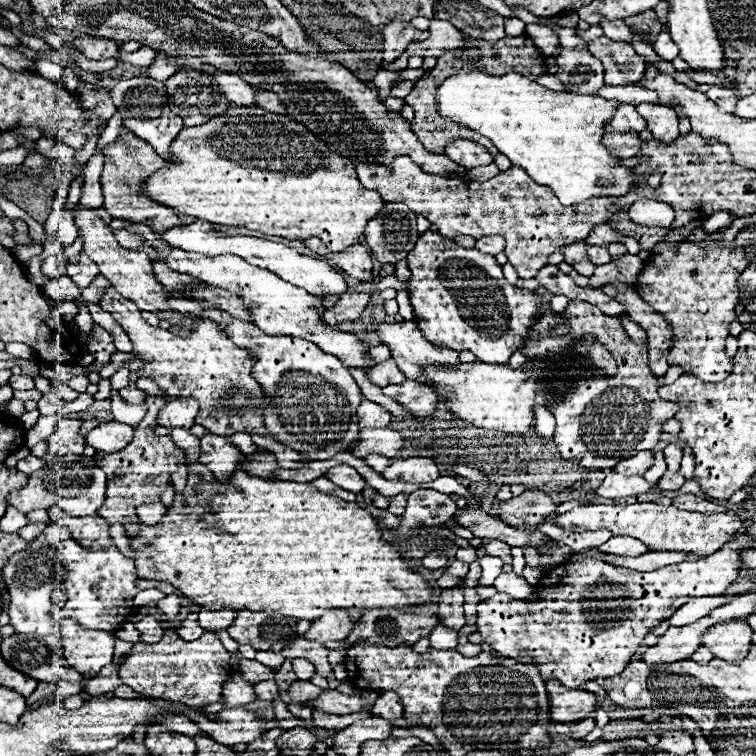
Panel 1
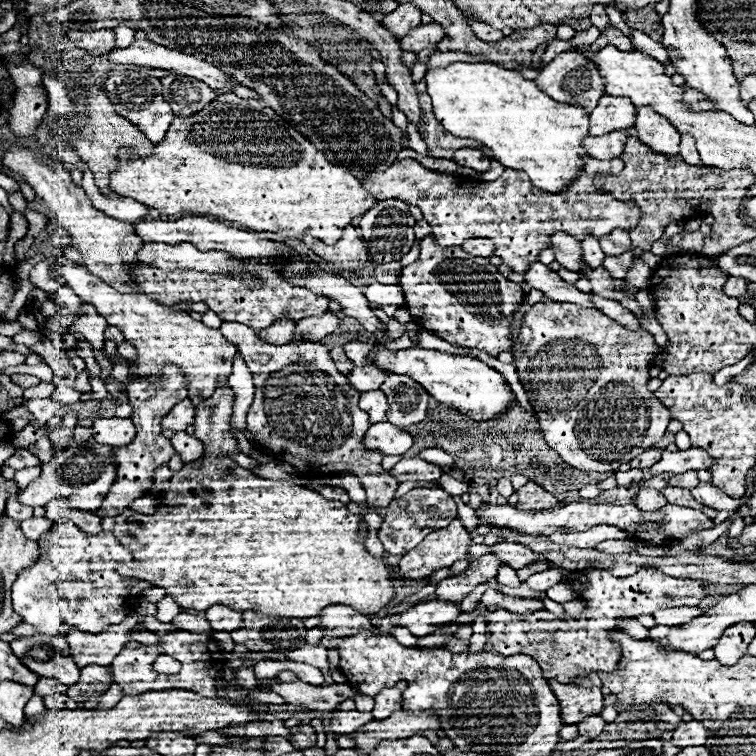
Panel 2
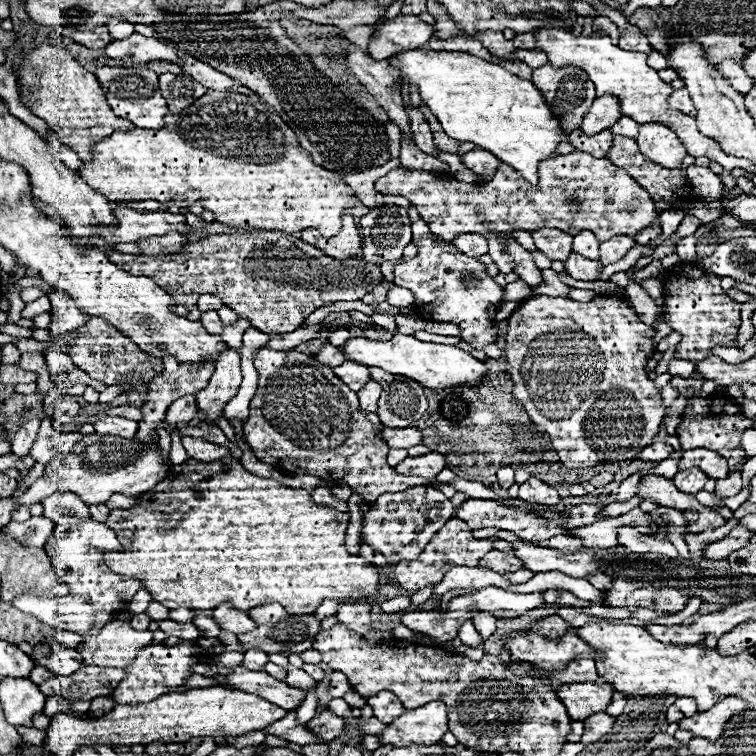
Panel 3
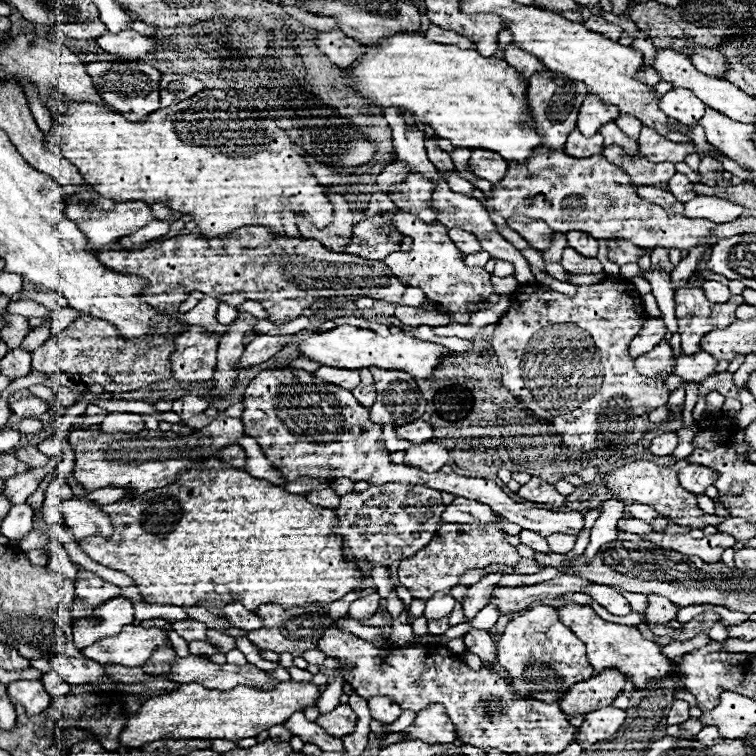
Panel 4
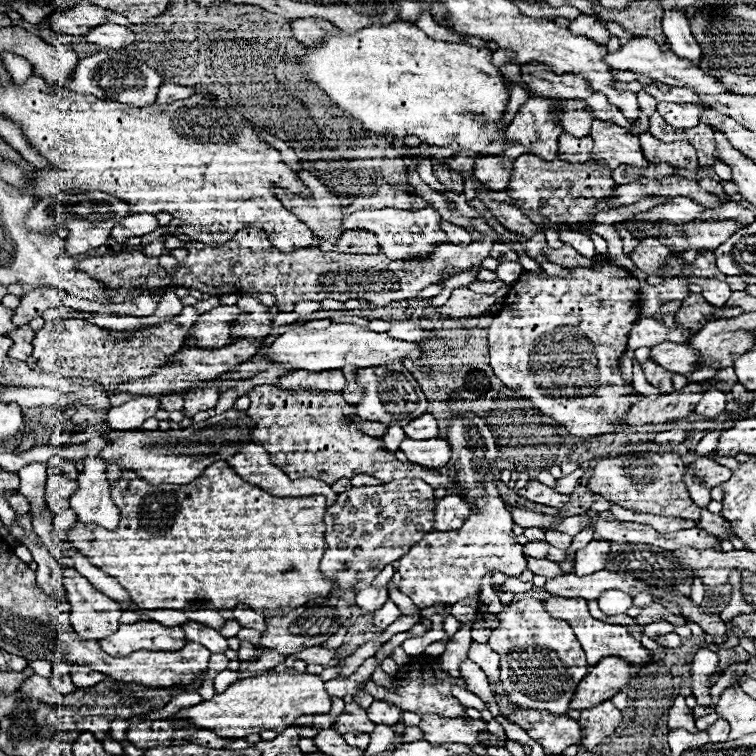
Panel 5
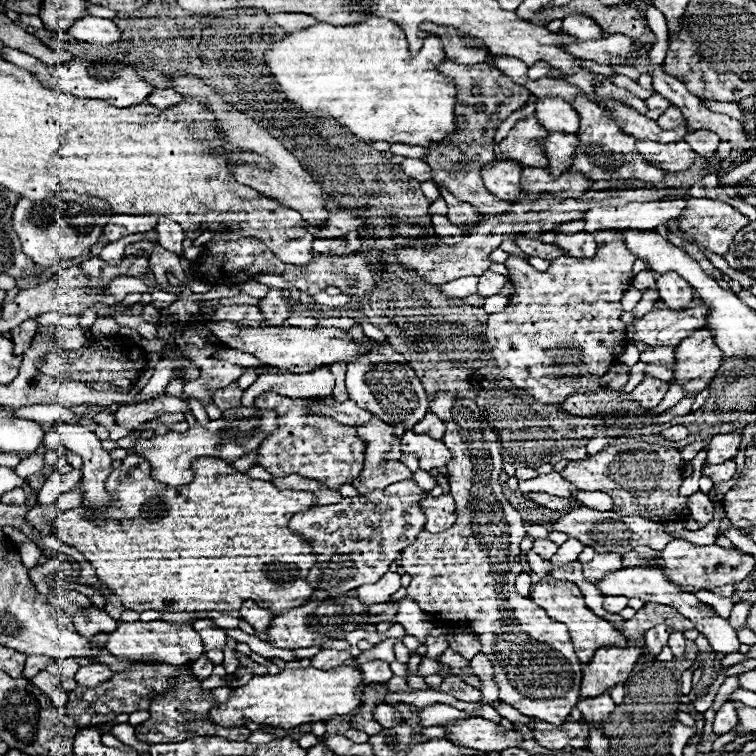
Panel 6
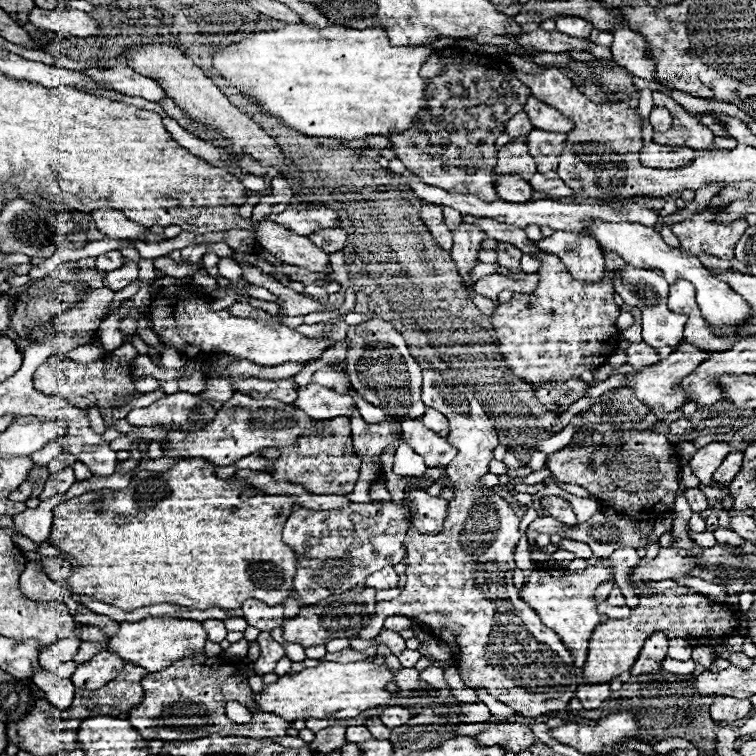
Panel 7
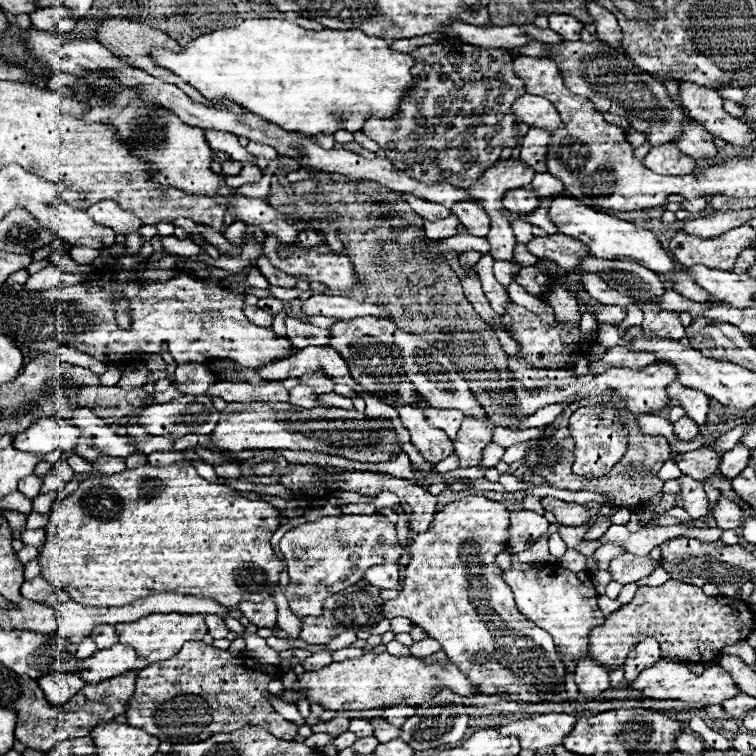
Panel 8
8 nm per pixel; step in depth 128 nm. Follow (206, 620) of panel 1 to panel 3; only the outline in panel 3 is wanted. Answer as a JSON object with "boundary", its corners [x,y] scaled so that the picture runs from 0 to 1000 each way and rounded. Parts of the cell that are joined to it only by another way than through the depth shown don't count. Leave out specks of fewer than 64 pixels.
{"boundary":[[[296,799],[286,802],[280,810],[283,810],[280,817],[286,820],[286,825],[299,836],[323,839],[323,836],[333,836],[339,831],[339,825],[331,820],[331,815],[325,810],[317,810],[310,804],[296,804]]]}

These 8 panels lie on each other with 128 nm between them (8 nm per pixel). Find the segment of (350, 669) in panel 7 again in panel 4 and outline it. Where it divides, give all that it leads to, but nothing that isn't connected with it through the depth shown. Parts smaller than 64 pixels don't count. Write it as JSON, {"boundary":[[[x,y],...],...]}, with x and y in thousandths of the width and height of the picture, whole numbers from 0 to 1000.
{"boundary":[[[389,899],[370,902],[365,913],[344,915],[328,907],[312,907],[307,913],[275,913],[267,905],[241,905],[225,918],[214,918],[193,926],[180,944],[167,944],[167,958],[159,968],[159,987],[188,989],[190,984],[212,976],[296,976],[317,979],[336,976],[357,960],[376,958],[392,939],[402,939],[421,923],[421,910],[407,905],[394,905]]]}

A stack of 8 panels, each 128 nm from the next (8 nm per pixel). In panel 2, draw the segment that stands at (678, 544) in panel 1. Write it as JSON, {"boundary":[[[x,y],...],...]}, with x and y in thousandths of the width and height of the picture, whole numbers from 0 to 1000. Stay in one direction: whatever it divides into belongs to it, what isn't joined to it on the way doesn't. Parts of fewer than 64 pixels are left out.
{"boundary":[[[757,664],[757,667],[749,667],[746,672],[730,672],[730,675],[717,675],[717,677],[685,677],[680,669],[672,669],[672,667],[638,667],[632,672],[632,688],[635,688],[635,693],[653,693],[659,698],[677,698],[683,704],[704,706],[704,709],[728,709],[730,704],[770,704],[770,701],[780,701],[786,696],[802,693],[802,696],[815,696],[815,698],[836,706],[844,714],[865,717],[865,720],[902,714],[913,704],[944,698],[944,688],[918,672],[881,667],[873,675],[854,677],[854,675],[847,675],[839,664],[825,667],[825,669]]]}

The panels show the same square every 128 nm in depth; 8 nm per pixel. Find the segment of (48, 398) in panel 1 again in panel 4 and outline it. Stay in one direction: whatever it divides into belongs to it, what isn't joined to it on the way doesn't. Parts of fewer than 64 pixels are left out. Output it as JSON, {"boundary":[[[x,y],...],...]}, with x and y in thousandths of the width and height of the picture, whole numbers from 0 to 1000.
{"boundary":[[[34,587],[34,590],[21,593],[19,603],[21,603],[24,608],[34,611],[34,614],[40,616],[40,622],[42,622],[42,619],[50,619],[50,616],[56,616],[56,614],[63,611],[63,606],[48,593],[48,587]]]}

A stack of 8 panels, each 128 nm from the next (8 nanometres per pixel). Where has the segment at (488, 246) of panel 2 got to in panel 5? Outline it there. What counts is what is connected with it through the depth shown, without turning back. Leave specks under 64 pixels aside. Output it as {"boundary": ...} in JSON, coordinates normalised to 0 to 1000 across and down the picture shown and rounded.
{"boundary":[[[585,294],[585,304],[593,310],[593,315],[595,315],[598,323],[619,323],[619,317],[624,317],[622,310],[614,302],[601,299],[595,294]]]}

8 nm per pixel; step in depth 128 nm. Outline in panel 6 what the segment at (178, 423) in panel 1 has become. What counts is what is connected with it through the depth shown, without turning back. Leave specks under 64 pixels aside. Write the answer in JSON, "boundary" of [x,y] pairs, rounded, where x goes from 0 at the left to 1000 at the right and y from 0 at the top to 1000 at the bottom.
{"boundary":[[[288,476],[283,484],[270,487],[262,503],[251,503],[243,508],[243,519],[249,526],[259,526],[265,534],[280,534],[280,521],[302,508],[312,505],[320,497],[323,487],[304,481],[299,476]]]}

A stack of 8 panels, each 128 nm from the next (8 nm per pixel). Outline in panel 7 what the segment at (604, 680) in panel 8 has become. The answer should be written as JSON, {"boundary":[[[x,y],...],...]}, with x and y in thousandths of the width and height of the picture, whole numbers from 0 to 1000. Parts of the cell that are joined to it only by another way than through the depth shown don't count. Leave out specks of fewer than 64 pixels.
{"boundary":[[[767,905],[762,915],[772,939],[794,937],[807,923],[807,905]]]}

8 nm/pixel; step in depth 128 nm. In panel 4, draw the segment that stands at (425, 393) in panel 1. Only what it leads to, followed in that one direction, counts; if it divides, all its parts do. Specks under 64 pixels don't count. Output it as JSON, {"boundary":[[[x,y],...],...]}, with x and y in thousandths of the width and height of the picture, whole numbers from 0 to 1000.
{"boundary":[[[487,489],[497,505],[497,532],[489,540],[492,558],[534,563],[561,548],[563,529],[545,497],[524,489]]]}

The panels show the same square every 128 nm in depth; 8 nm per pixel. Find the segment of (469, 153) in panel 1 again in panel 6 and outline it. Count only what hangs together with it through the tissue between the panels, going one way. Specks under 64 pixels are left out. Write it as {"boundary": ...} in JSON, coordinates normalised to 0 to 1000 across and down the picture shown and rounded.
{"boundary":[[[653,212],[653,217],[646,217],[646,222],[638,222],[638,235],[653,259],[680,267],[690,259],[688,228],[690,222],[677,217],[677,212]]]}

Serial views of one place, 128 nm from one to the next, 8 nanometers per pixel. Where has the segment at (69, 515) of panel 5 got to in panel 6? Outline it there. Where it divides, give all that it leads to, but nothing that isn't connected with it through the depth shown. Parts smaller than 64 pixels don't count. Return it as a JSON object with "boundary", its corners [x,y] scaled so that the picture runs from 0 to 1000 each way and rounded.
{"boundary":[[[103,640],[98,646],[98,651],[82,653],[73,669],[77,677],[85,677],[85,675],[98,673],[101,669],[106,669],[106,661],[108,661],[108,653],[106,653],[106,640]]]}

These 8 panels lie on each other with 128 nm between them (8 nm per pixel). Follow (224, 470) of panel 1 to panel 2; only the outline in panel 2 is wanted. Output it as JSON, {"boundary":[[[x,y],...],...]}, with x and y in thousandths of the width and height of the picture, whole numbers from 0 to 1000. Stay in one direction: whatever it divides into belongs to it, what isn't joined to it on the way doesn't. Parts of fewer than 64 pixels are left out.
{"boundary":[[[286,513],[283,524],[270,529],[259,542],[259,579],[272,587],[272,603],[307,603],[317,598],[315,582],[304,566],[310,519]]]}

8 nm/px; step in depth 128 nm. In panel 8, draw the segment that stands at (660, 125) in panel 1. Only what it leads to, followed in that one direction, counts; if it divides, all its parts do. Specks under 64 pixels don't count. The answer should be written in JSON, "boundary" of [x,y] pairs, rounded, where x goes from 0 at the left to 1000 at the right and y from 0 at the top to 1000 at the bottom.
{"boundary":[[[878,190],[878,193],[868,193],[862,196],[854,206],[852,206],[852,220],[860,222],[862,228],[870,230],[889,230],[889,233],[905,233],[905,230],[915,230],[921,222],[921,212],[910,204],[902,204],[894,190]]]}

